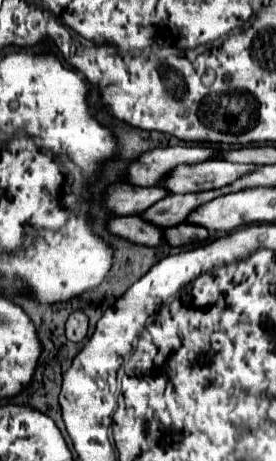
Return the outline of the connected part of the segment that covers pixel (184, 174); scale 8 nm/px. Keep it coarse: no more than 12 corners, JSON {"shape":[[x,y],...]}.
{"shape":[[212,160],[180,166],[162,182],[172,194],[232,184],[256,164]]}

